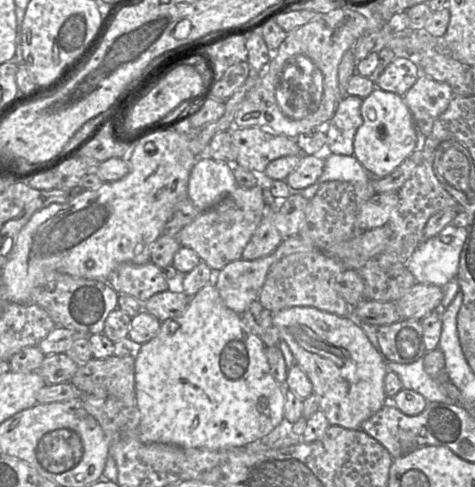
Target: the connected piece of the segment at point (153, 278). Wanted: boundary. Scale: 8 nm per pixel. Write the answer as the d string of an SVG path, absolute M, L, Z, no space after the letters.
M152 262L144 265L122 263L108 276L106 282L118 294L133 296L141 304L153 295L168 290L162 268Z

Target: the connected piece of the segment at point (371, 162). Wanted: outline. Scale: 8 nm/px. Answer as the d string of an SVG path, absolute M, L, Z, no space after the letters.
M378 87L361 104L362 125L353 140L353 156L372 175L383 178L391 174L415 149L423 151L423 138L416 130L412 115L403 100Z

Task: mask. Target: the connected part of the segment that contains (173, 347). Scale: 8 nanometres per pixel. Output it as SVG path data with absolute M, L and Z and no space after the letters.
M213 282L190 297L188 306L181 316L169 318L161 323L159 332L150 341L141 345L134 353L136 402L141 413L138 438L143 443L164 443L181 448L204 448L220 450L241 447L269 434L283 420L285 387L278 384L270 373L265 355L266 346L244 323L241 315L226 307Z

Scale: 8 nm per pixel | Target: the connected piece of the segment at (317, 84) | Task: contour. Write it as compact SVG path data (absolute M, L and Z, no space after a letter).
M306 55L292 56L276 75L276 102L288 118L300 120L315 112L321 103L322 95L323 75Z

